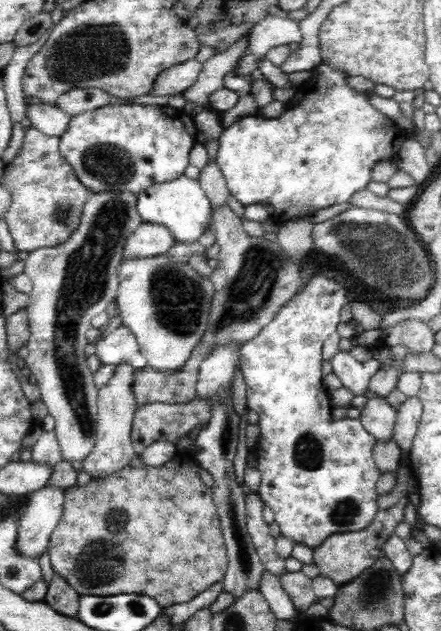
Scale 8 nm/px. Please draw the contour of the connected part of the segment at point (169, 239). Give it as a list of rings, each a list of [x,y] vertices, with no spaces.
[[[141,223],[126,240],[123,259],[149,258],[167,253],[175,244],[173,234],[161,224]]]

